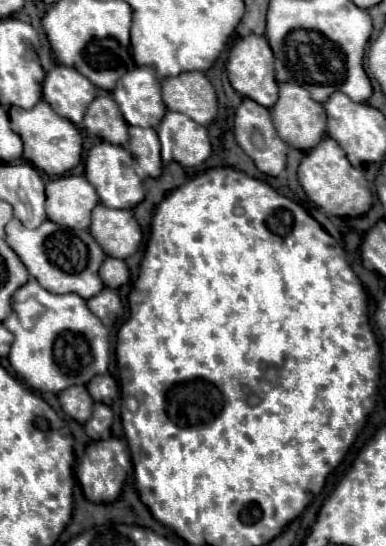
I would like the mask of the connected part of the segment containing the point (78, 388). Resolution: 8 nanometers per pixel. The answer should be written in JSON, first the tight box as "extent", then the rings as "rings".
{"extent":[58,385,94,425],"rings":[[[72,385],[64,391],[60,391],[58,401],[62,405],[62,411],[66,415],[70,415],[72,419],[76,419],[80,425],[84,425],[92,415],[94,401],[84,385]]]}

